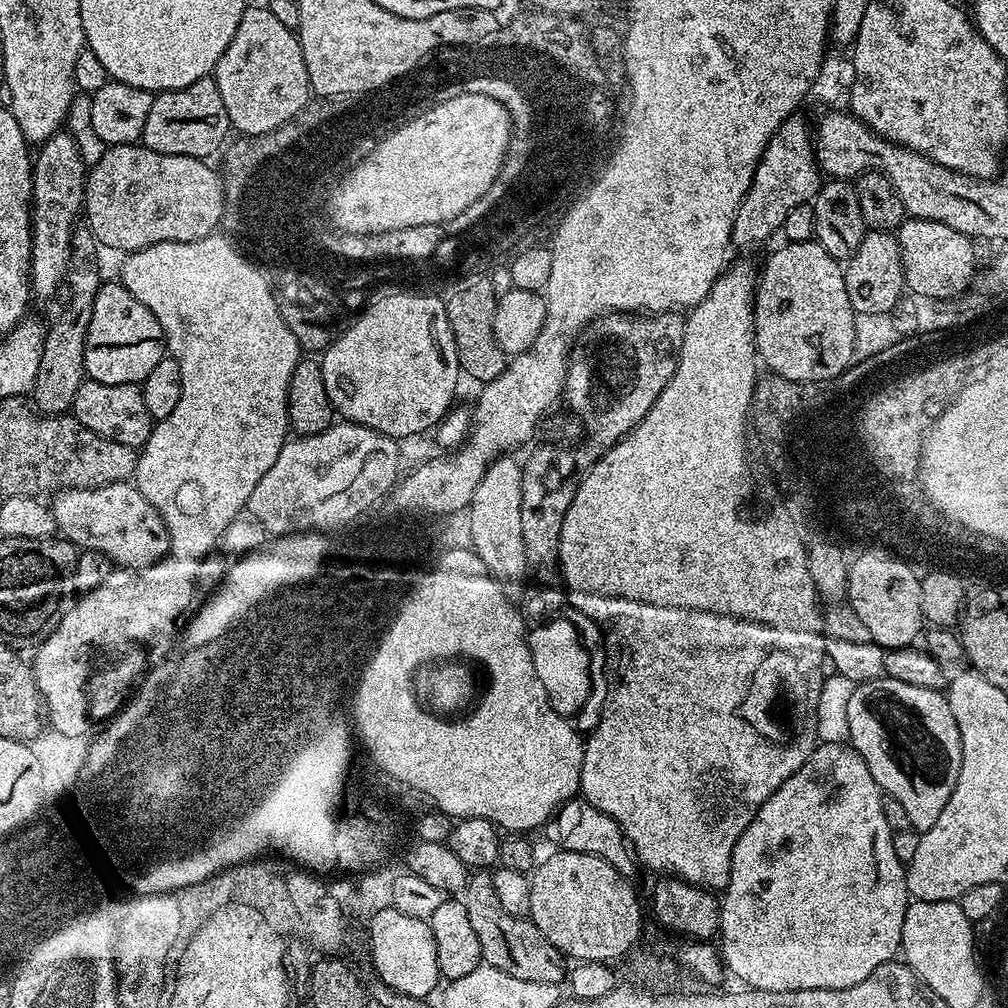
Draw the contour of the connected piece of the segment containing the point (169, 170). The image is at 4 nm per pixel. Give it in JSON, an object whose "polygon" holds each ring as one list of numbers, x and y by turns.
{"polygon":[[139,143,105,147,102,158,87,169,84,181,82,216,97,245,123,254,154,246,162,228,164,232,172,228,170,208,180,204,176,194,184,178,188,178,188,156,158,154]]}

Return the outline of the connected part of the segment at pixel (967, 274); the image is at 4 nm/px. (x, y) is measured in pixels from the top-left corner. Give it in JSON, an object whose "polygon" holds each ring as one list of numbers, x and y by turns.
{"polygon":[[907,217,897,228,896,237,902,258,905,289,915,297,948,300,963,291,964,294,971,287,976,270,976,254,971,237,937,220,916,217]]}

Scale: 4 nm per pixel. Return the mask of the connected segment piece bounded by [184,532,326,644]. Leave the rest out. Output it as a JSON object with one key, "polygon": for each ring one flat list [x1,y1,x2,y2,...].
{"polygon":[[298,532,294,536,281,536,275,543,272,552,250,551,241,555,229,567,228,575,219,588,205,599,208,601,200,609,195,609,196,617,193,615,187,621,184,637,188,639,188,644,204,644,204,640,220,636,232,624,232,620,236,620,236,616,240,616,240,612,248,608,248,604,254,604,277,586,291,589,294,584,304,584,321,575,326,542,319,538,319,532]]}

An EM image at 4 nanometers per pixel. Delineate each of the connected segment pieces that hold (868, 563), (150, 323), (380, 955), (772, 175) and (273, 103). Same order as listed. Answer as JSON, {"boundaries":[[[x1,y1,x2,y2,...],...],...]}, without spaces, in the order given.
{"boundaries":[[[872,546,872,555,861,551,857,560,849,563,846,598,856,603,857,612,877,640,893,648,909,647,920,619,916,582,903,565,896,564,886,553,880,556,877,547]],[[119,282,101,283,98,294,94,298,94,310,90,314,90,326,86,330,86,346,84,354,90,352,110,352,110,350,132,350,132,362,138,362,138,370,144,368,144,373,150,374,158,362,165,359,166,345,164,331,154,314,130,294]],[[394,907,373,913,370,922,368,936,372,939,372,964,385,984,384,988,408,996,431,997,436,983,438,988,442,980,431,923,422,918,410,918,410,914,402,914,402,910]],[[793,114,789,120,782,122,778,130,770,138,758,166,754,170,754,178,746,198,738,206,738,214,732,227,732,244,740,248,752,248,772,235,779,233,784,227,786,214,794,210,794,206,809,203,815,197,822,183,820,166,816,162,814,132,799,115]],[[266,6,244,9,230,46,218,58,214,79,226,105,229,125,241,136,266,135,295,119,310,104,300,37,293,29,282,26]]]}

